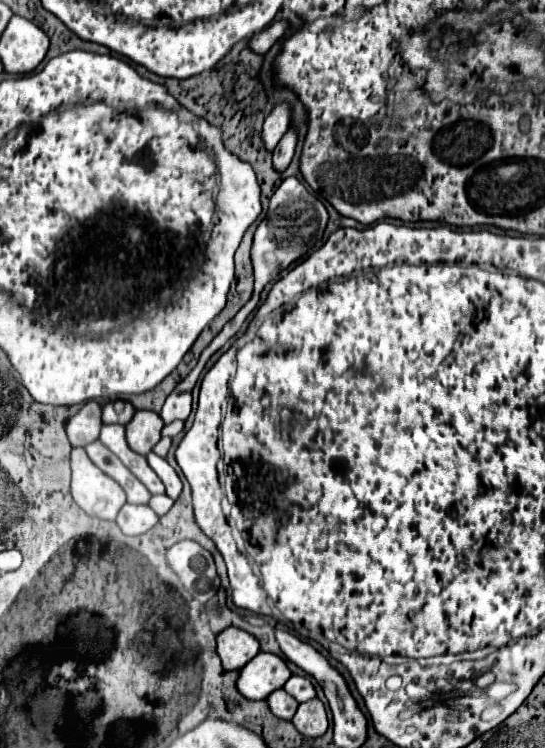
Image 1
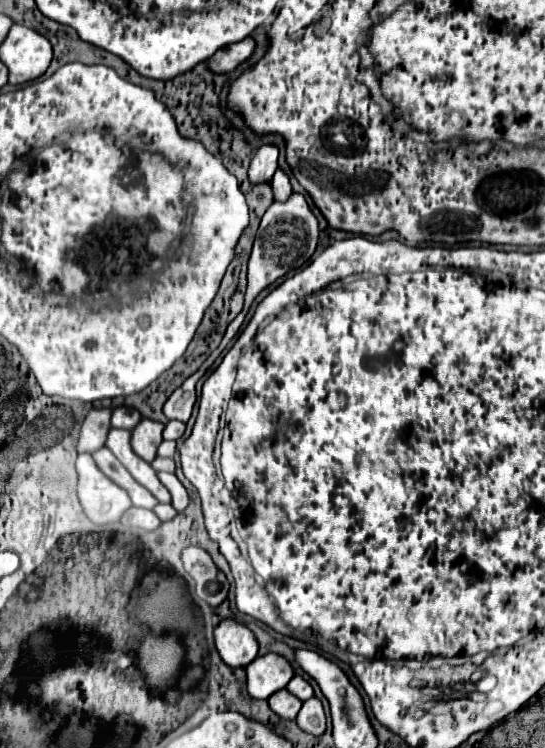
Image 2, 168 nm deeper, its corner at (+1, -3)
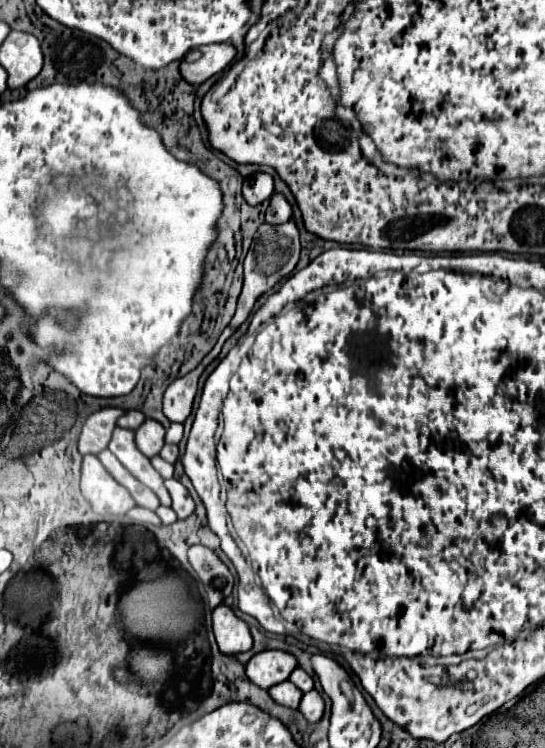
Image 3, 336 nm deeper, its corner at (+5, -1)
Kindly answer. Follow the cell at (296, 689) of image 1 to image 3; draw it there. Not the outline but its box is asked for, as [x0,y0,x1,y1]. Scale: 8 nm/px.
[289,668,313,694]

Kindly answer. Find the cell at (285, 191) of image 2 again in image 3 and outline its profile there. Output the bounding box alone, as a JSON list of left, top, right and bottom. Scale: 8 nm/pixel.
[265,192,291,224]

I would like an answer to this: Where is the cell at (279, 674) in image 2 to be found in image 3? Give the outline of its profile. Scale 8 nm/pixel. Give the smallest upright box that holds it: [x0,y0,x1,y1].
[245,650,295,690]

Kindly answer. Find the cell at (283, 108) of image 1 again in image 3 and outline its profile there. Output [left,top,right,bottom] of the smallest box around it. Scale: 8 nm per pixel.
[243,172,273,206]

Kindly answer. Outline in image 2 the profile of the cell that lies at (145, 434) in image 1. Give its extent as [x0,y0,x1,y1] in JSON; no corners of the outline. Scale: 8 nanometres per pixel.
[131,418,163,462]

